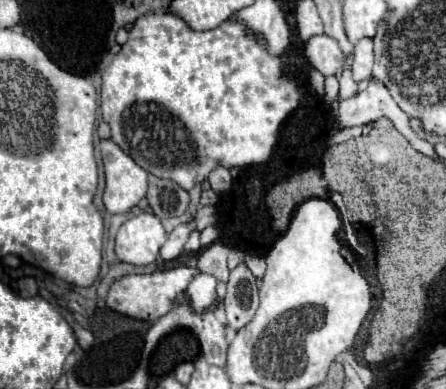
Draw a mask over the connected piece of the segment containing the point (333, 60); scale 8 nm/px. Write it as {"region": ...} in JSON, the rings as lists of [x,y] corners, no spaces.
{"region":[[[324,34],[310,38],[304,46],[304,52],[310,66],[324,76],[336,76],[338,68],[342,66],[342,50],[338,42]]]}

